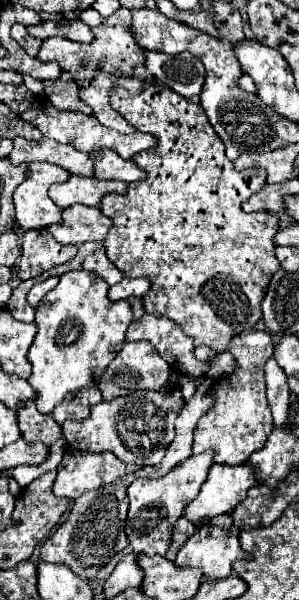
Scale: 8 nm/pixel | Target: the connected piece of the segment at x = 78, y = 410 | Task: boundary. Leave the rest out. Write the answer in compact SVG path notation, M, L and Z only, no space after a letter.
M97 386L81 388L67 394L67 398L55 406L51 416L59 424L63 424L65 420L85 420L89 416L89 408L97 402L101 402L101 390Z

